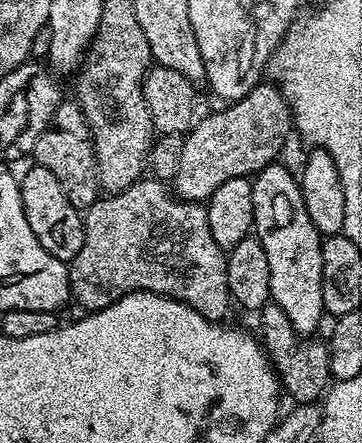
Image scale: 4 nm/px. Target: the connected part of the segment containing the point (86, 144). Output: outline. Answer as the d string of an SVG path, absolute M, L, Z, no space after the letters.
M61 100L60 106L52 116L51 125L46 131L42 131L38 143L32 149L31 156L35 164L46 167L46 171L54 174L54 179L58 179L59 185L62 186L62 191L66 191L66 199L70 199L70 203L74 203L76 209L88 210L101 196L92 132L79 101Z

